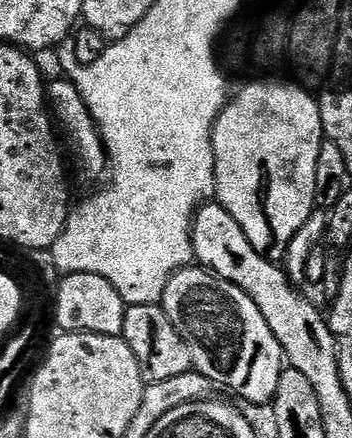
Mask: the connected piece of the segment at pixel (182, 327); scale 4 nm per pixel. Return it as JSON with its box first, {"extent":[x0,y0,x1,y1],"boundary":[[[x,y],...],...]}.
{"extent":[160,268,284,406],"boundary":[[[205,268],[178,270],[168,280],[160,305],[168,320],[172,320],[176,332],[180,332],[184,344],[188,344],[193,369],[215,387],[223,386],[254,406],[273,403],[284,369],[282,349],[276,336],[272,336],[272,328],[268,328],[268,320],[264,320],[260,308],[256,308],[256,304],[252,304],[250,297],[236,288],[236,284],[218,278]]]}

